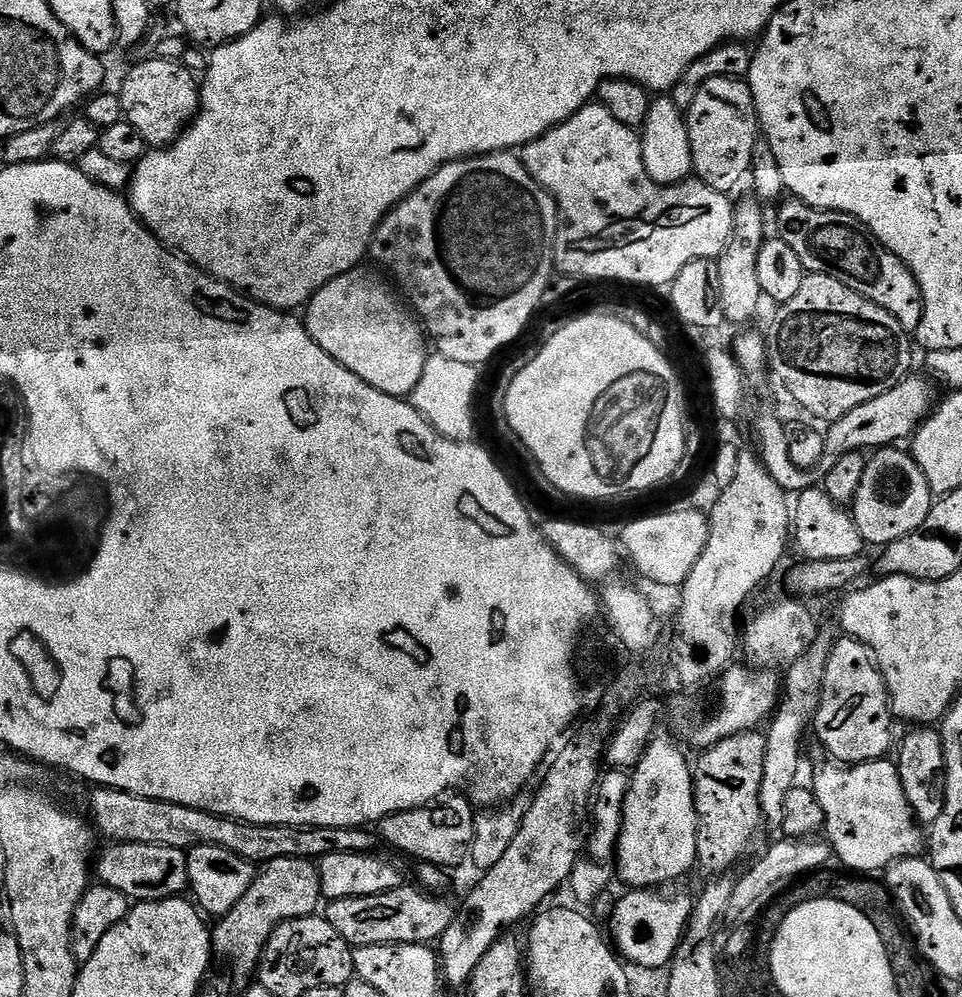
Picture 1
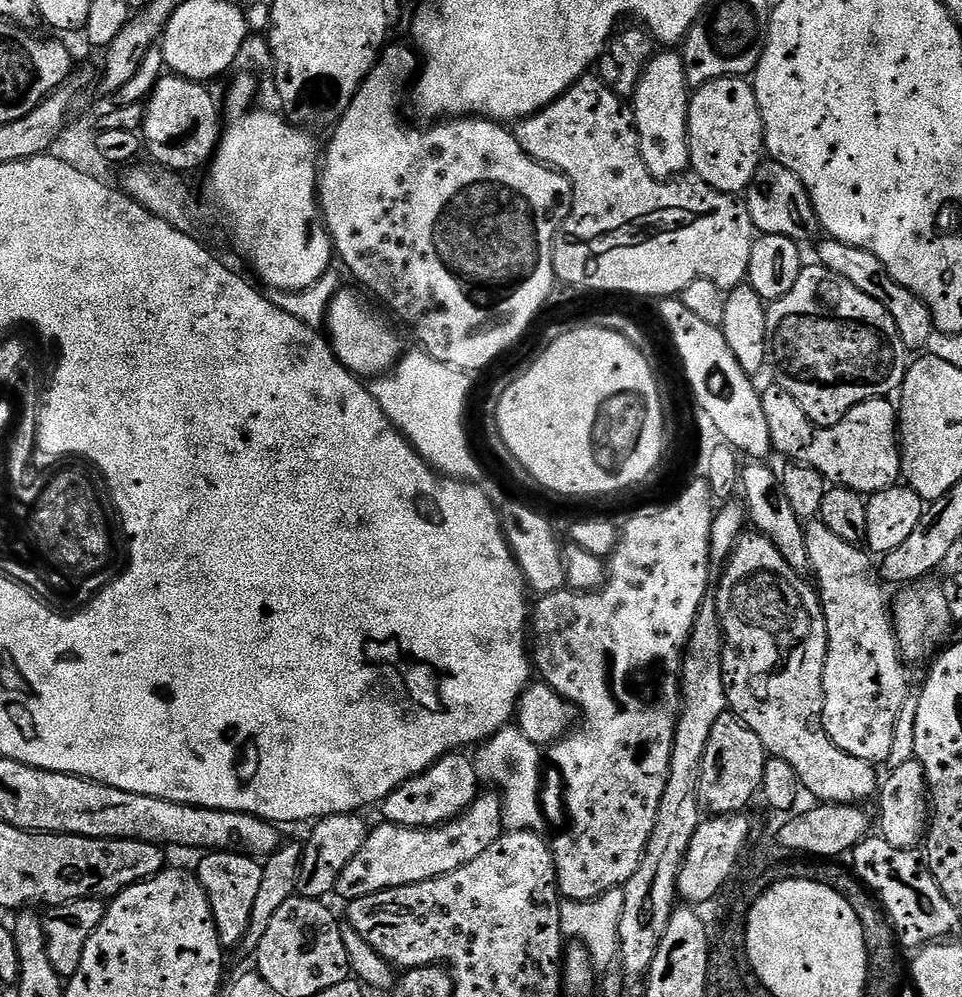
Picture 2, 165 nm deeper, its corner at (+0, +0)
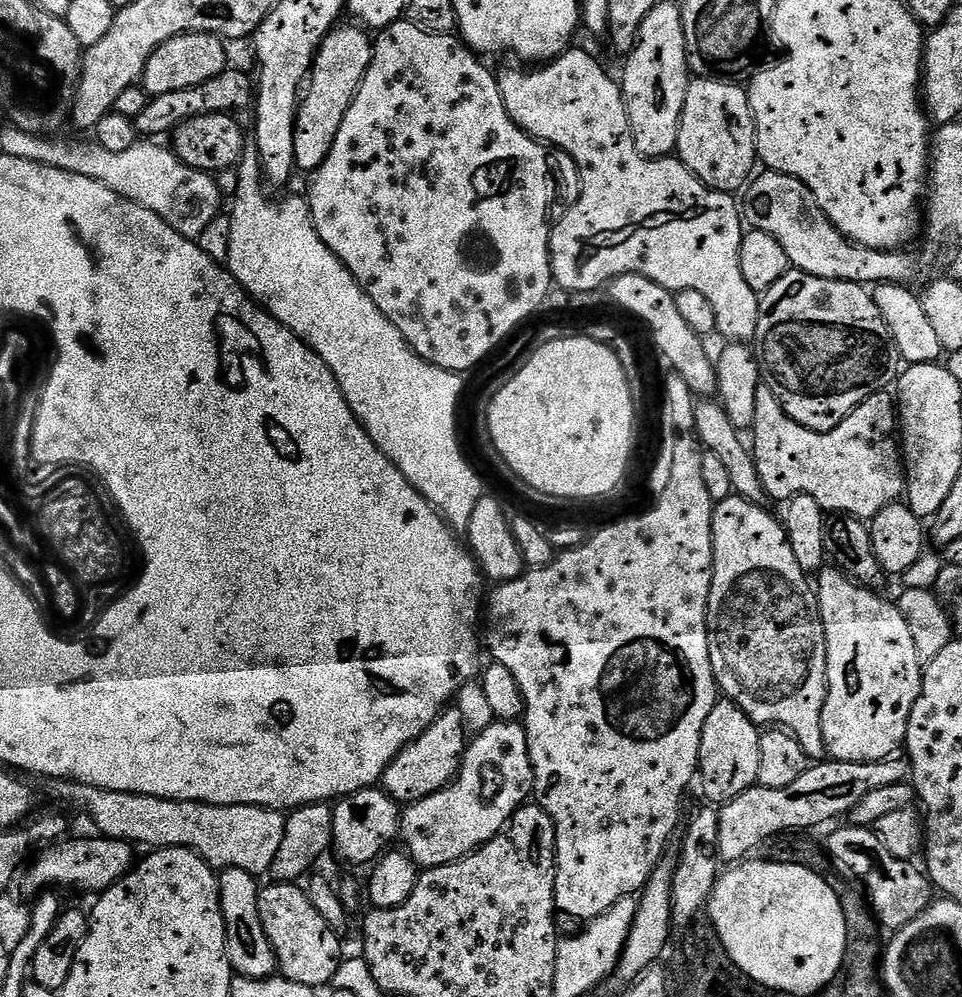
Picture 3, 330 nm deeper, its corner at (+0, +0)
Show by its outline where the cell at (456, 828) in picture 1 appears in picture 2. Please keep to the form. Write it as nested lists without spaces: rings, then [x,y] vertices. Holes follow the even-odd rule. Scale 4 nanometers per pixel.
[[[463,751],[449,752],[436,764],[431,764],[421,776],[415,776],[412,780],[395,788],[386,799],[380,801],[378,811],[384,815],[381,817],[389,824],[407,828],[437,828],[440,824],[450,822],[455,816],[461,816],[475,802],[476,797],[481,795],[481,792],[482,785],[472,765],[472,756]]]

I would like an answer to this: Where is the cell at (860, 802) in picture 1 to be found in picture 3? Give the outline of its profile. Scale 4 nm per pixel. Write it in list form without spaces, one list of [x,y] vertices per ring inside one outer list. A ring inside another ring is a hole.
[[[735,494],[719,501],[712,509],[712,589],[708,599],[710,662],[714,670],[717,689],[727,699],[735,702],[756,725],[783,728],[791,732],[794,738],[798,738],[798,746],[806,750],[809,761],[820,762],[826,756],[822,738],[822,706],[828,697],[828,655],[826,654],[826,634],[820,613],[820,599],[816,596],[809,573],[804,572],[802,566],[798,566],[798,558],[794,558],[794,550],[790,550],[790,542],[783,523],[777,517],[775,520],[766,509],[764,504],[755,504]]]

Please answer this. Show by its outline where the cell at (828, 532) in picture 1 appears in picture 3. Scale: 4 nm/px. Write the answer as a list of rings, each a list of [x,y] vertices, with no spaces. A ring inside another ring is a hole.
[[[835,566],[820,569],[814,587],[820,599],[822,626],[826,634],[828,655],[828,697],[822,706],[822,738],[825,753],[833,760],[869,764],[889,759],[901,751],[908,739],[908,723],[914,702],[920,697],[924,681],[918,650],[906,618],[891,600],[883,600],[879,591],[866,588],[851,580]]]

